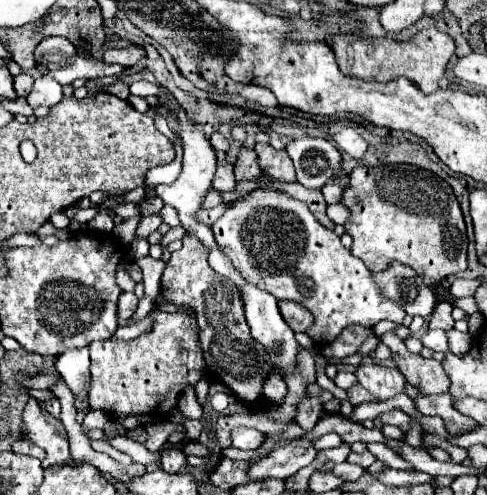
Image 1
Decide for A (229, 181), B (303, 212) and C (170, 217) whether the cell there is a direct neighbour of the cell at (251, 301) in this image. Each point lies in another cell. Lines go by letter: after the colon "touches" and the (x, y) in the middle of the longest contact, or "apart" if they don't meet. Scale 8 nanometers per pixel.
A: apart
B: touches (262, 288)
C: apart

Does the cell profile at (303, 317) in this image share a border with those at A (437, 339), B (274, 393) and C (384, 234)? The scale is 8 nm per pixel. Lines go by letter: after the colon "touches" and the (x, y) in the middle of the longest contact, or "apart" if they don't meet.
A: apart
B: apart
C: apart

